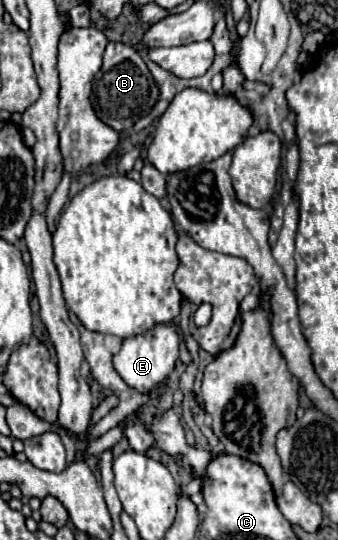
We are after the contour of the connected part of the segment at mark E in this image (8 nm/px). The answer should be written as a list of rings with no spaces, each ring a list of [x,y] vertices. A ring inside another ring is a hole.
[[[156,325],[148,333],[124,339],[120,353],[114,355],[116,371],[136,391],[150,393],[158,385],[170,379],[170,373],[174,371],[174,363],[178,359],[178,345],[180,345],[180,337],[172,325]]]

